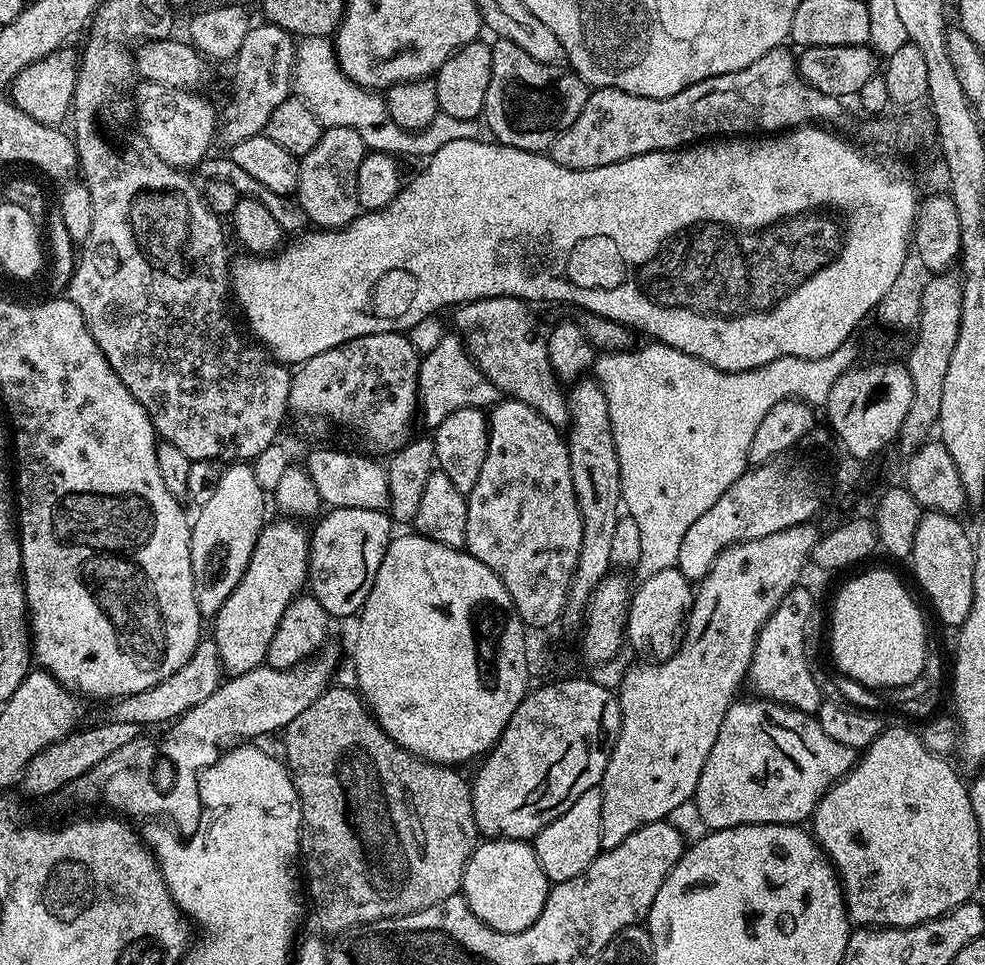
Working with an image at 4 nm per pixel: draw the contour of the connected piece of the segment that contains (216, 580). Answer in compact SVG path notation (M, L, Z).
M232 462L221 471L218 490L210 502L198 508L191 521L190 566L194 574L194 602L201 617L215 617L242 582L242 574L250 566L254 546L266 523L264 500L266 494L258 486L258 478L254 478L251 463Z

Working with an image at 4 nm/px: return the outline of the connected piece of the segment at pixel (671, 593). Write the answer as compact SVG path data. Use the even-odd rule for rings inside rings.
M675 567L658 570L657 574L642 580L636 587L628 605L625 624L627 643L644 655L641 657L653 663L664 663L673 656L678 642L678 631L692 607L694 595L692 582Z

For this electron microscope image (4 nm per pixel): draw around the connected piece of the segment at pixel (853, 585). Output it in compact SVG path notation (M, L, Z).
M876 568L841 586L832 604L832 660L837 673L873 690L898 690L922 674L929 647L924 616L894 573Z

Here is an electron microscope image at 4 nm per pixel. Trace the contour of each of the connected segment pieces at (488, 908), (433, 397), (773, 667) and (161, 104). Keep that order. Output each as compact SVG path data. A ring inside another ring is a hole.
M485 839L477 843L464 871L462 895L470 910L486 926L499 932L526 930L542 914L550 881L536 857L536 849L522 840Z
M445 334L442 342L434 350L423 353L420 373L416 379L418 389L418 412L429 424L429 429L436 429L454 410L463 408L491 409L501 399L502 393L476 368L463 339L456 334Z
M804 587L792 588L762 626L746 680L748 684L752 683L752 688L756 691L753 693L757 697L784 704L787 708L796 708L800 712L816 714L820 711L822 695L820 696L820 688L812 677L808 656L804 653L804 639L808 636L808 623L812 620L812 592Z
M140 82L135 85L136 120L138 131L144 140L162 162L171 168L181 170L195 169L204 157L209 155L208 147L212 144L212 136L218 132L218 112L212 109L208 100L203 100L200 94L186 89L171 88L170 86Z

